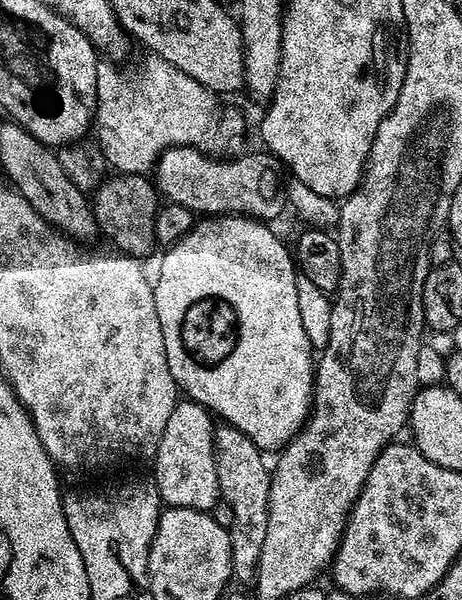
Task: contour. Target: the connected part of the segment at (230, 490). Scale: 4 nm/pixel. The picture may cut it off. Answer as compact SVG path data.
M220 424L215 430L215 462L219 496L231 508L231 572L234 580L254 582L261 546L265 544L267 504L271 469L263 462L264 454L235 425Z

